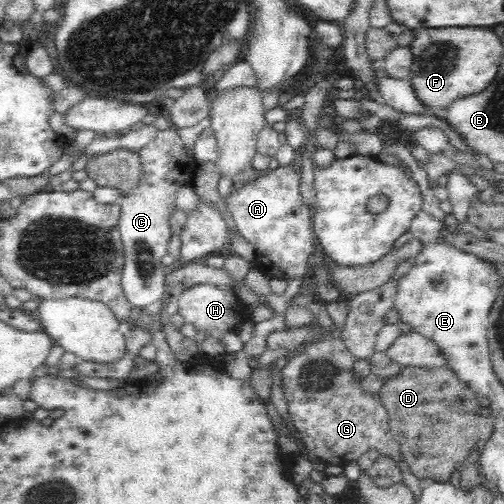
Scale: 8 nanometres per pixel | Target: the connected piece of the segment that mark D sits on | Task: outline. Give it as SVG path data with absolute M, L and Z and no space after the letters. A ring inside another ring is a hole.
M446 366L404 367L383 382L377 395L388 413L401 455L423 487L429 482L449 482L453 469L460 468L477 443L482 452L492 434L491 409L481 407L478 397Z

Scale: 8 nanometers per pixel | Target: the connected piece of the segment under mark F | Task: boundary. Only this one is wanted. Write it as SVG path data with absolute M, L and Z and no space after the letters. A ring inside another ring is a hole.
M448 27L433 28L417 31L414 41L411 43L413 52L413 63L410 68L410 81L418 101L426 108L433 110L437 116L443 117L446 110L454 102L470 97L475 94L483 93L496 78L503 48L501 38L494 32L486 30L484 27Z

